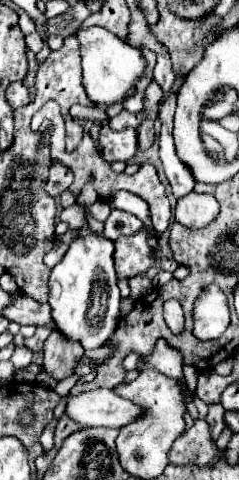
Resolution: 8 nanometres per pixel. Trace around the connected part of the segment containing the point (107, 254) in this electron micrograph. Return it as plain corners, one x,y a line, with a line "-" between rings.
88,225
80,229
80,237
70,243
64,259
52,269
48,305
56,329
70,341
78,341
85,350
104,345
120,321
120,289
114,273
114,245
106,237
94,233

